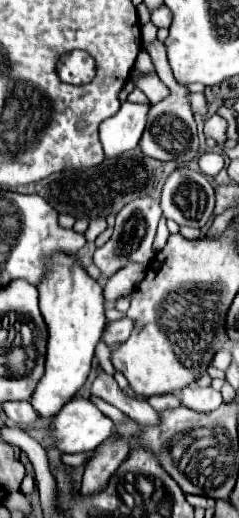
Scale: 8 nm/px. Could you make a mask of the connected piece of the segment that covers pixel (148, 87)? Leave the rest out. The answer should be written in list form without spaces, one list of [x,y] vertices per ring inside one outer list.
[[[137,70],[131,72],[135,76],[135,86],[151,100],[151,104],[163,100],[169,94],[169,88],[159,80],[157,72],[149,72],[149,74],[141,74]]]

